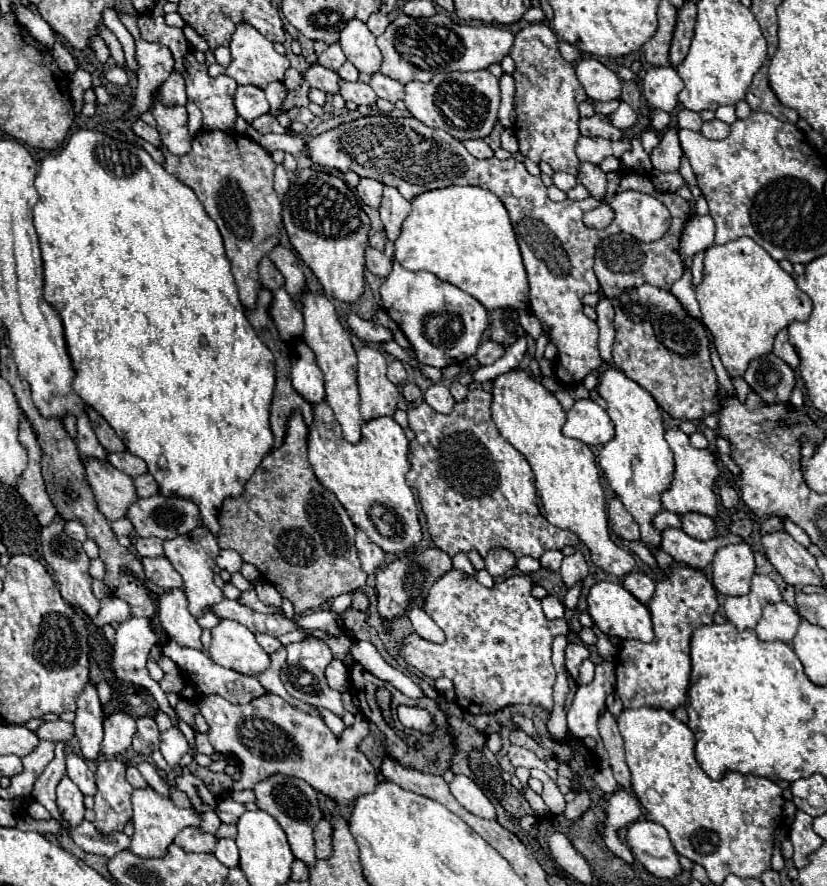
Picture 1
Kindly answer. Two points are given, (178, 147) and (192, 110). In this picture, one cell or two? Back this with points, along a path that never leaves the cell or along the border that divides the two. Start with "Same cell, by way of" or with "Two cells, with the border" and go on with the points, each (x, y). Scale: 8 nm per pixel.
Two cells, with the border (185, 107), (187, 109), (188, 114), (188, 131), (189, 134), (192, 136), (192, 139)

